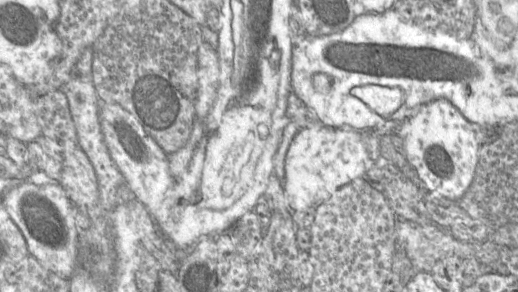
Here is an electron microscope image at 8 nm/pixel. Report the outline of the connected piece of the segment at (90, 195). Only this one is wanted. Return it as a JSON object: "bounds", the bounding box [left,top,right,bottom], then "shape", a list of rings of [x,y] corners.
{"bounds":[58,146,99,205],"shape":[[[79,146],[65,156],[58,184],[74,205],[98,203],[99,189],[96,173]]]}

